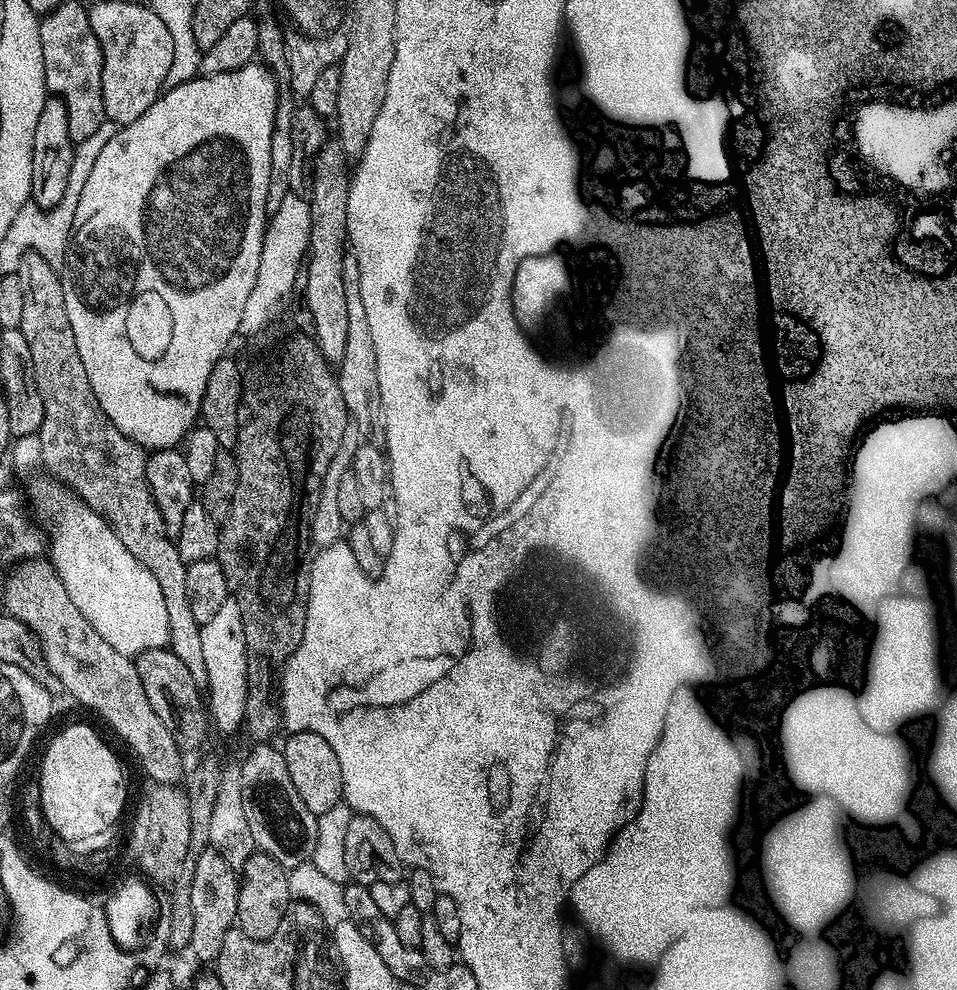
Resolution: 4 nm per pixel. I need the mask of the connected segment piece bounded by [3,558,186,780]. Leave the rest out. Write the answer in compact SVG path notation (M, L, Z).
M48 558L35 560L23 560L3 577L4 580L4 608L7 615L13 616L18 622L26 625L36 637L36 643L40 646L40 652L44 655L46 666L52 664L56 674L60 676L64 684L72 689L84 703L100 709L104 716L108 717L110 729L113 733L122 732L131 747L136 748L140 758L147 765L148 771L160 780L176 779L176 774L185 775L186 766L180 761L182 749L174 742L170 730L162 726L162 718L154 714L150 702L146 699L146 690L142 690L142 681L138 679L138 670L133 657L122 654L86 622L82 610L70 602L70 594L66 594L66 586L58 578L58 574L52 568L52 561Z

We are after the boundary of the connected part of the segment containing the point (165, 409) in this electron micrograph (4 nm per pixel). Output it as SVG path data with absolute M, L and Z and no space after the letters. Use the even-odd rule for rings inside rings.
M260 62L213 76L200 74L186 84L161 91L154 106L150 106L142 118L117 127L110 142L102 146L102 154L95 160L86 186L82 186L82 198L78 198L78 210L72 223L70 251L62 261L60 272L66 318L70 318L74 342L78 342L78 358L82 358L82 366L86 366L86 378L90 378L94 398L98 398L113 426L145 450L176 448L192 431L200 415L202 394L206 394L206 378L210 378L210 370L214 370L216 363L228 352L230 340L239 333L242 309L246 306L246 298L250 298L250 290L254 290L254 278L258 278L266 227L264 219L270 207L270 138L274 134L277 95L276 77Z

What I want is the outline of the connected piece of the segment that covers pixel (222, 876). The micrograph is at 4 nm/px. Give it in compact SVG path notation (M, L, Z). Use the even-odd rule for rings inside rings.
M205 850L192 864L192 880L190 882L190 910L194 910L194 934L190 934L190 952L200 960L214 962L222 950L222 938L236 922L236 907L238 906L238 876L233 865L228 864L217 852Z

